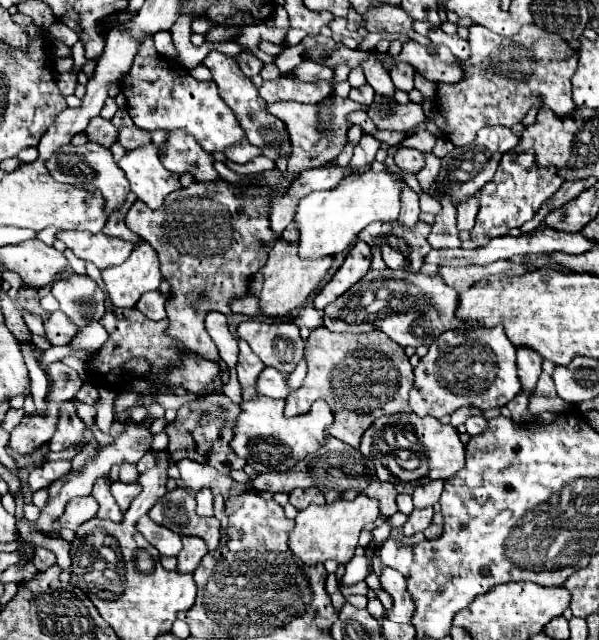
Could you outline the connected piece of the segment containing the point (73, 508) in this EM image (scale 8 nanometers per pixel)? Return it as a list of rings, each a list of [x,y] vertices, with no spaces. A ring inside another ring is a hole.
[[[85,496],[85,498],[75,498],[67,502],[67,508],[63,512],[63,516],[57,520],[57,524],[61,528],[69,528],[75,530],[81,522],[93,518],[97,514],[97,504],[93,496]]]

